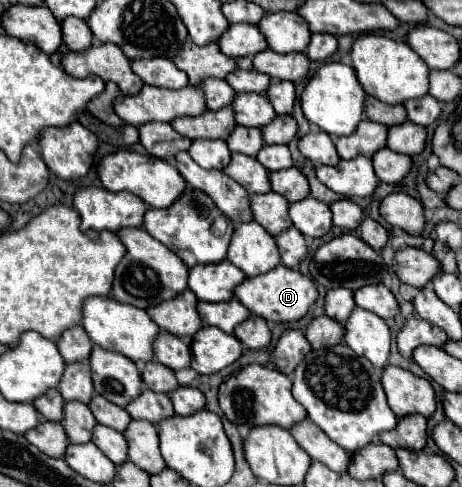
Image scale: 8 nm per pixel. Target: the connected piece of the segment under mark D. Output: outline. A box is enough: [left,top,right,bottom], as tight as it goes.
[234,265,318,323]

